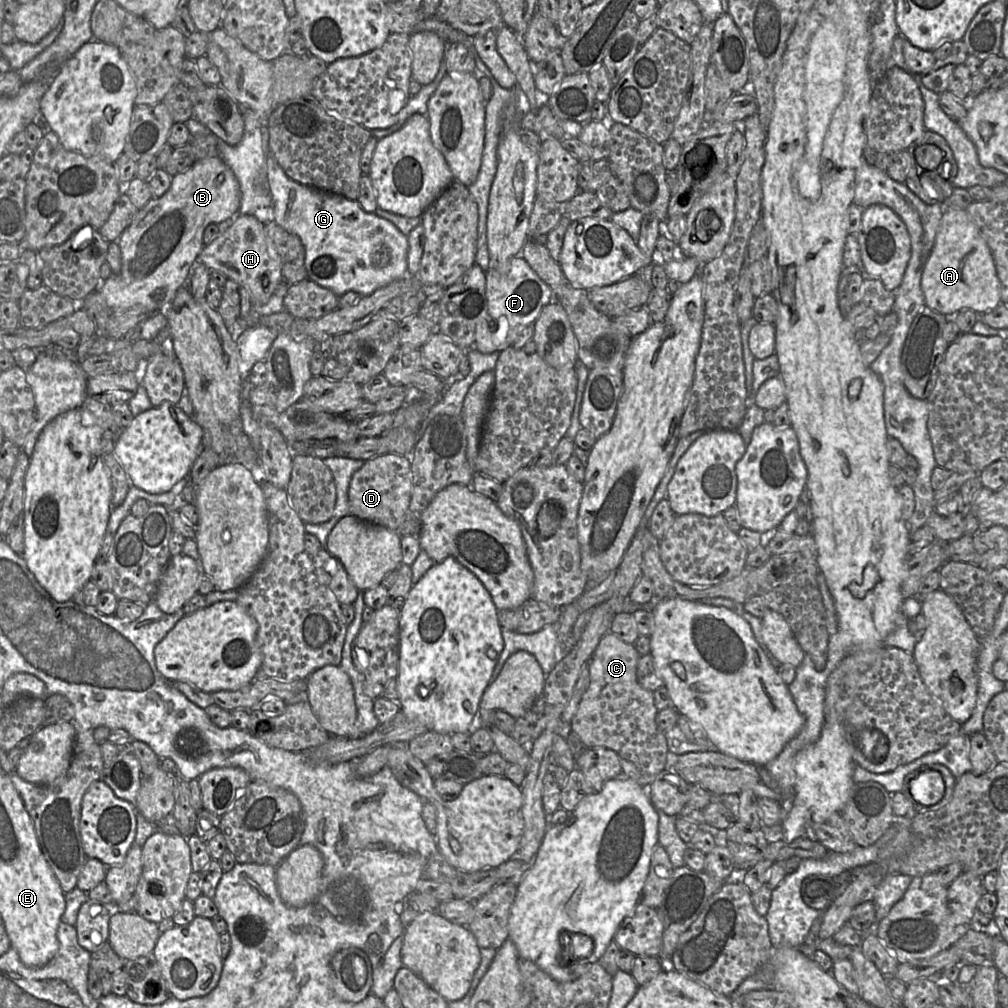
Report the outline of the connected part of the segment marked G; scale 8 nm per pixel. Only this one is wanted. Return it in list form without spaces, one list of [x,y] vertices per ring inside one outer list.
[[[269,149],[266,165],[274,221],[297,235],[303,243],[308,279],[330,289],[339,297],[348,291],[368,296],[408,275],[408,236],[392,222],[375,212],[364,211],[357,200],[293,181]]]

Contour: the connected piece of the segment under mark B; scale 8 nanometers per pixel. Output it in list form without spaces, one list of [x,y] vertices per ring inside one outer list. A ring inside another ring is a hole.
[[[220,157],[196,161],[186,172],[172,177],[169,189],[159,198],[150,199],[139,209],[131,224],[118,239],[121,251],[121,272],[101,282],[99,291],[112,312],[133,307],[164,312],[175,298],[177,290],[186,285],[190,270],[204,247],[203,233],[209,224],[219,224],[239,213],[240,187],[234,172]]]

